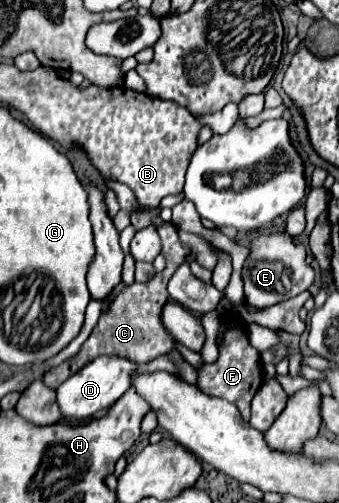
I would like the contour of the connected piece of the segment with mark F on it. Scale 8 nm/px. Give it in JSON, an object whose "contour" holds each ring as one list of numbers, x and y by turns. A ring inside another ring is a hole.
{"contour":[[234,311,222,313,220,321,224,325,224,335,220,341,220,355,218,355,216,363,200,365,198,387,208,395,224,397,224,399,232,401,240,409,244,421,248,421,250,419,250,401,264,383,264,367,260,361,260,351,248,341,246,323,242,319,238,319,238,315],[232,317,236,317,236,319,232,319]]}

